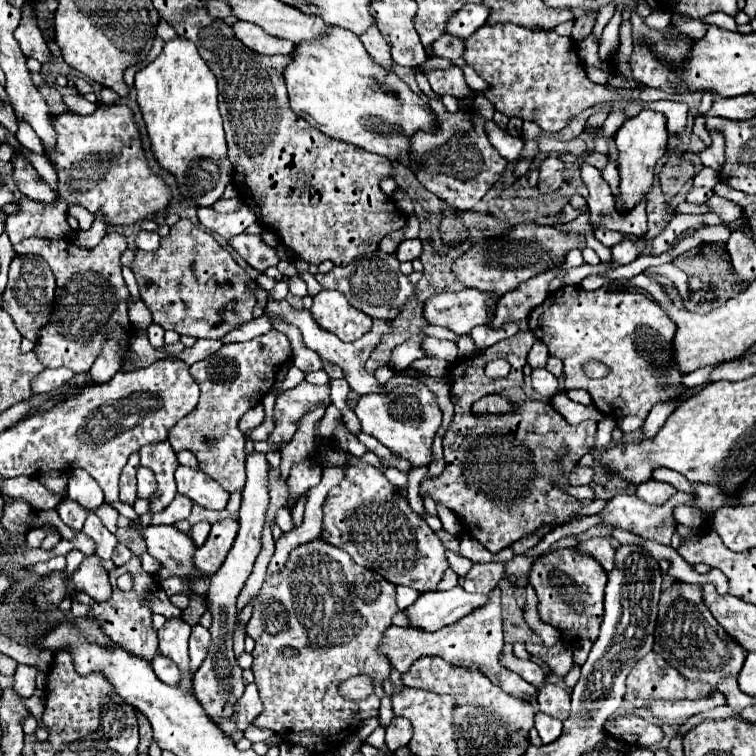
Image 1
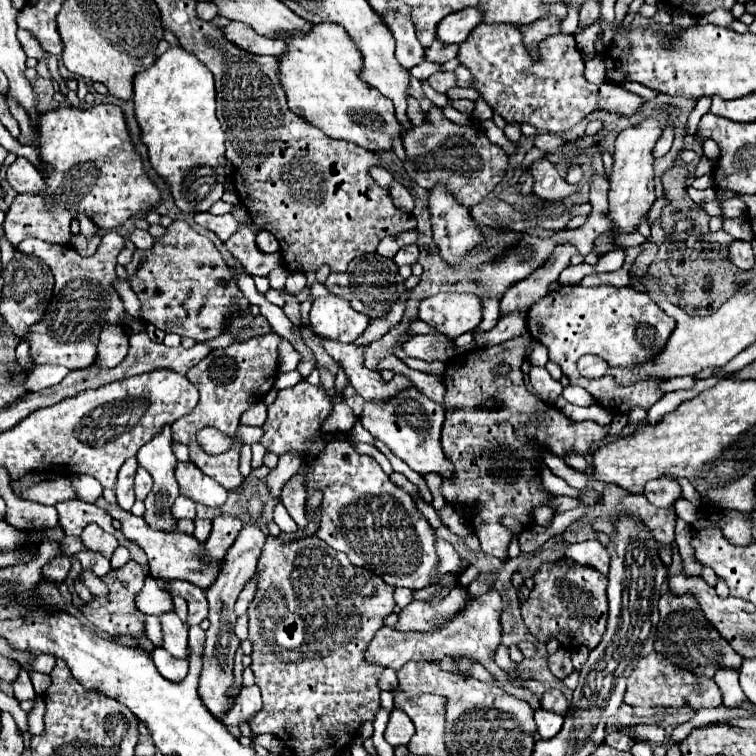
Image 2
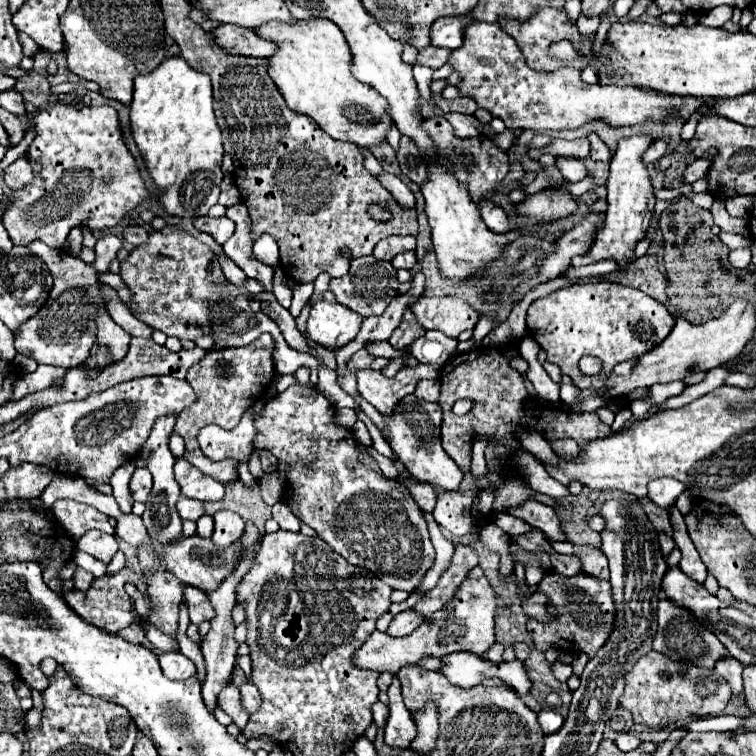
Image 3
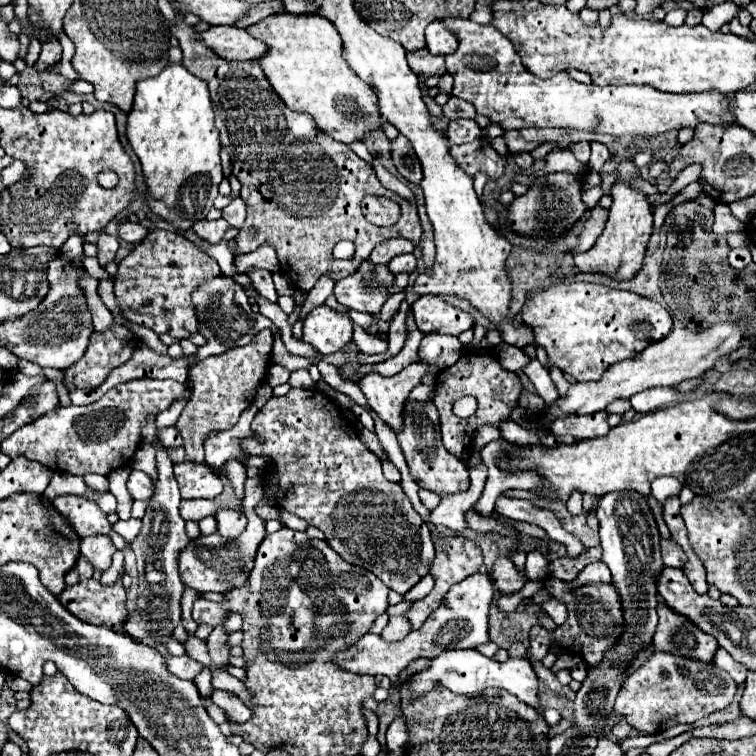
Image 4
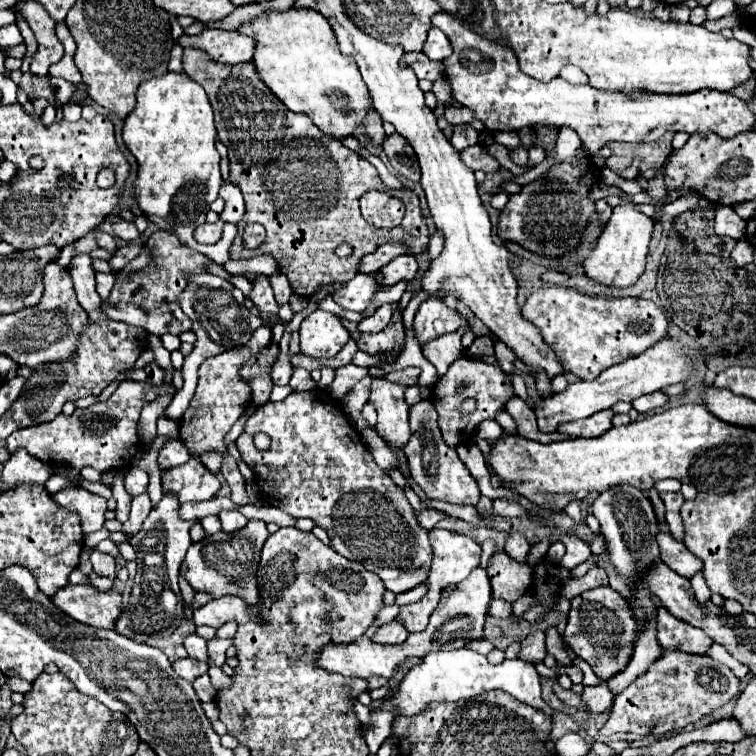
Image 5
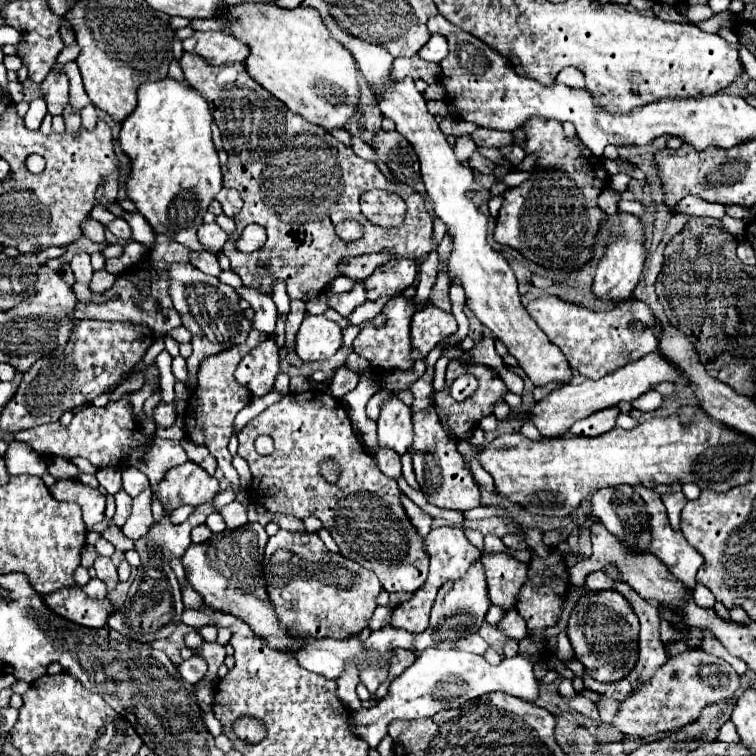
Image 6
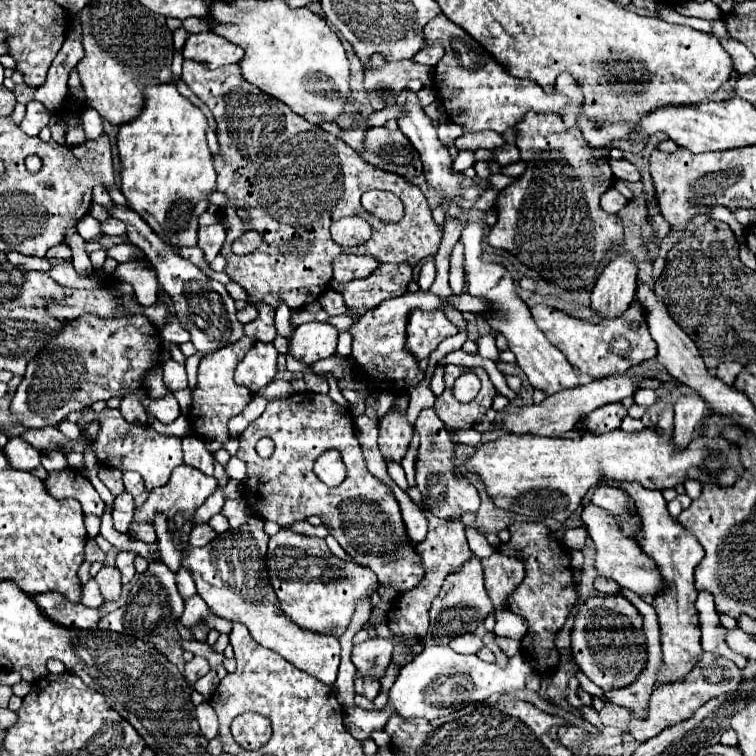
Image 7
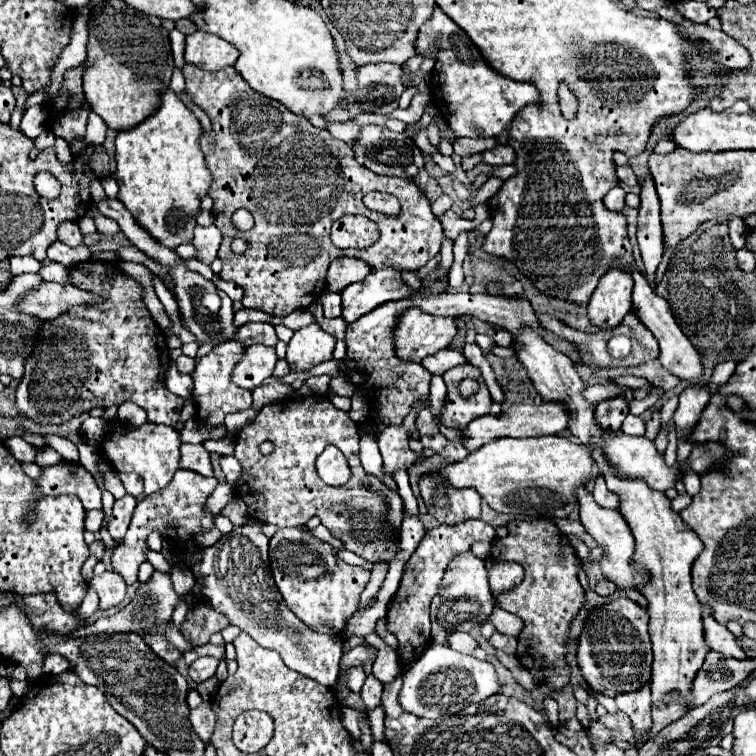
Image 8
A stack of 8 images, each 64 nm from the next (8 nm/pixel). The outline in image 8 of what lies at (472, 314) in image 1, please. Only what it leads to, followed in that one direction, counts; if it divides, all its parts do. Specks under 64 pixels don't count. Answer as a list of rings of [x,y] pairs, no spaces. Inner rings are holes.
[[[408,308],[394,326],[394,350],[404,362],[422,362],[428,354],[444,350],[458,328],[452,318],[432,316],[420,308]]]

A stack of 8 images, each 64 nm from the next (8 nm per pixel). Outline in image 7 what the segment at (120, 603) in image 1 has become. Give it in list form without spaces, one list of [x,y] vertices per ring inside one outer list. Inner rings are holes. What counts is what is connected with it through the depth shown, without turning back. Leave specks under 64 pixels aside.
[[[44,592],[32,596],[36,606],[52,618],[52,622],[60,622],[62,626],[72,626],[72,628],[94,628],[96,622],[100,620],[100,610],[90,610],[82,602],[72,604],[58,592]]]

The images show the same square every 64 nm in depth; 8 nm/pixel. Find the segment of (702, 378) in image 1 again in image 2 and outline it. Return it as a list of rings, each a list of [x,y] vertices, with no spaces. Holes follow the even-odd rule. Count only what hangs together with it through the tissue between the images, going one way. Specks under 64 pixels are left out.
[[[684,376],[684,378],[672,378],[672,380],[666,380],[660,384],[660,390],[666,392],[674,392],[674,390],[686,390],[686,388],[692,388],[696,384],[696,378],[692,376]]]

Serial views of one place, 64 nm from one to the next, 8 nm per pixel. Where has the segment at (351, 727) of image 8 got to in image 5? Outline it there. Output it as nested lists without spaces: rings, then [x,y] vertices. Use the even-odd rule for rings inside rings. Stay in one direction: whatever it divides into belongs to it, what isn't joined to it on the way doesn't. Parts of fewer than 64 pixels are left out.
[[[460,648],[460,650],[450,650],[450,652],[432,652],[426,654],[420,664],[416,664],[400,682],[396,694],[392,700],[386,700],[380,708],[376,708],[370,716],[370,724],[364,726],[364,740],[370,748],[370,754],[378,752],[378,744],[382,744],[390,732],[392,732],[392,720],[394,720],[394,710],[400,716],[416,716],[422,714],[430,702],[458,702],[458,700],[470,700],[474,696],[480,696],[482,692],[488,690],[504,690],[512,694],[516,700],[530,704],[532,708],[540,708],[544,713],[552,717],[554,710],[542,702],[540,698],[540,676],[534,670],[534,664],[524,662],[522,658],[514,660],[504,660],[502,664],[490,664],[486,656],[480,656],[474,650]]]

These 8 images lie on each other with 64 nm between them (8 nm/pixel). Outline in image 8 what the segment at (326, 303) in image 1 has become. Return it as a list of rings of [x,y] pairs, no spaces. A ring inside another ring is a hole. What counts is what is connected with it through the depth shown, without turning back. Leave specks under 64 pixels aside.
[[[314,322],[294,332],[288,344],[286,362],[292,372],[308,372],[316,364],[332,360],[334,344],[336,340]]]

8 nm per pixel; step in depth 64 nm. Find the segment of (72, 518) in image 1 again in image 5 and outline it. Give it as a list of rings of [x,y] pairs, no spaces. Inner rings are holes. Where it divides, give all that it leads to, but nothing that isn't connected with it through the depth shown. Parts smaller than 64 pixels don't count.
[[[72,486],[72,490],[60,490],[60,494],[54,494],[52,498],[60,506],[74,508],[78,512],[84,534],[100,530],[106,522],[106,518],[104,518],[106,500],[102,496],[96,496],[96,494],[88,492],[82,486],[80,486],[80,490],[76,490],[76,486]]]

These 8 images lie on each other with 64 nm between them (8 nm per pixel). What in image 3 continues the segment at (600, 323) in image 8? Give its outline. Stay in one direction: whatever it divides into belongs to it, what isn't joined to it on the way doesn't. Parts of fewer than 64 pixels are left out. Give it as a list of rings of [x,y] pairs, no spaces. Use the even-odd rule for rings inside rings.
[[[642,134],[622,140],[618,144],[618,150],[610,162],[610,178],[606,182],[608,210],[606,210],[604,228],[598,232],[588,254],[572,258],[572,266],[586,266],[586,264],[594,264],[594,262],[610,258],[618,262],[620,270],[626,270],[626,266],[632,262],[636,244],[646,236],[650,228],[650,220],[652,220],[652,212],[656,204],[656,198],[652,194],[652,182],[642,162],[642,154],[646,152],[648,146],[650,146],[650,138]]]

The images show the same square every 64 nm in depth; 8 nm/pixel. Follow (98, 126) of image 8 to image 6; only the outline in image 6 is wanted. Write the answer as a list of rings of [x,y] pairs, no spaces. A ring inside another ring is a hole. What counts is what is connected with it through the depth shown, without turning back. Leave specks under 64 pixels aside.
[[[90,104],[90,106],[86,106],[86,108],[80,110],[80,116],[82,116],[82,126],[84,126],[86,130],[94,130],[94,126],[96,126],[96,122],[98,122],[96,108]]]

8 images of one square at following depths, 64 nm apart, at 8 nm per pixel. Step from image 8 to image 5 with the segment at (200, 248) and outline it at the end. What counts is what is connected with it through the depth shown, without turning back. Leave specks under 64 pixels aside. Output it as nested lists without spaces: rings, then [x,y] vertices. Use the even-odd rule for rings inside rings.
[[[218,220],[214,224],[208,224],[206,222],[206,224],[202,224],[202,226],[196,228],[194,236],[196,236],[196,240],[200,244],[216,244],[222,238],[222,228],[224,228],[224,222],[222,220]]]

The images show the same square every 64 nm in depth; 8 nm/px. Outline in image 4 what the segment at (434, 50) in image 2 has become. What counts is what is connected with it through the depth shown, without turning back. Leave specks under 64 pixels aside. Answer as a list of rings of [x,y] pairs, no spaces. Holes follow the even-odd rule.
[[[426,48],[416,50],[416,52],[408,52],[406,58],[408,58],[410,68],[412,68],[418,76],[422,76],[422,78],[446,74],[444,58],[442,58],[442,56],[432,56],[432,54],[428,54]]]

